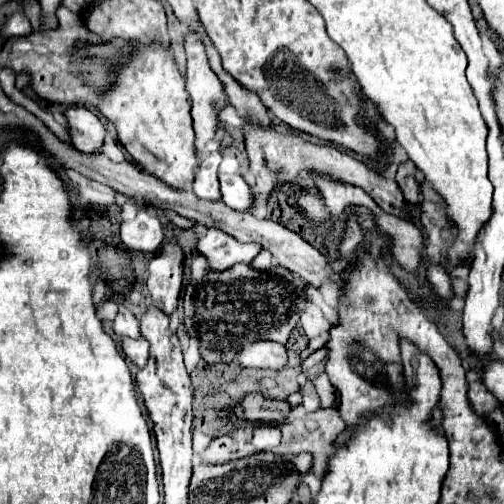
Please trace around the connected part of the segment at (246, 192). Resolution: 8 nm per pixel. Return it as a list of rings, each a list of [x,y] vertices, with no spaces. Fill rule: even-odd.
[[[221,173],[223,203],[235,211],[249,211],[253,205],[253,191],[241,175]]]

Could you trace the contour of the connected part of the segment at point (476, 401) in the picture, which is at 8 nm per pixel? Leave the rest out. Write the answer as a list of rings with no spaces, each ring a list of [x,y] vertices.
[[[471,383],[469,385],[469,401],[471,401],[475,413],[479,413],[483,417],[499,407],[497,397],[491,391],[487,391],[483,383]]]

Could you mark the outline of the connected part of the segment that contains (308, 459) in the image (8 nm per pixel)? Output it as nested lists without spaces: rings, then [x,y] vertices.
[[[299,453],[297,457],[291,457],[291,461],[295,463],[295,467],[299,471],[309,471],[313,467],[313,455],[311,453]]]

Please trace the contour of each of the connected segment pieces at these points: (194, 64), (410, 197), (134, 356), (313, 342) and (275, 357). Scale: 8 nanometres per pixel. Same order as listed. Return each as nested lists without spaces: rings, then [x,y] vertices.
[[[191,31],[185,35],[185,49],[187,49],[187,91],[191,95],[191,105],[193,105],[191,107],[191,115],[193,115],[193,127],[195,127],[195,133],[197,133],[195,147],[197,147],[197,153],[201,155],[205,143],[215,133],[215,125],[219,121],[217,113],[223,109],[223,105],[227,105],[227,95],[223,91],[221,81],[217,79],[217,75],[209,67],[209,61],[207,61],[205,49],[203,49],[203,43]]]
[[[405,161],[403,165],[399,165],[399,171],[397,171],[397,183],[403,189],[405,199],[413,205],[417,205],[421,197],[419,179],[415,177],[415,173],[417,173],[417,167],[413,167],[413,161]]]
[[[123,337],[121,347],[125,351],[125,355],[137,365],[137,367],[145,367],[147,359],[149,359],[149,343],[141,337],[141,339],[129,339]]]
[[[328,331],[323,332],[317,337],[312,338],[309,341],[307,349],[302,353],[302,361],[304,361],[313,351],[318,348],[323,347],[327,341],[329,340],[329,333]]]
[[[257,341],[257,343],[245,345],[237,359],[241,367],[281,371],[287,365],[287,351],[285,351],[285,345],[271,343],[271,341]]]

